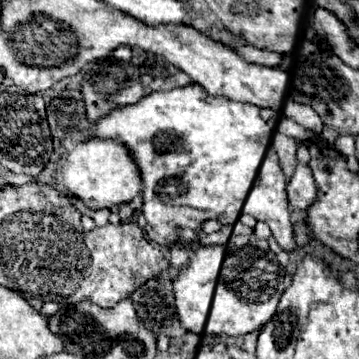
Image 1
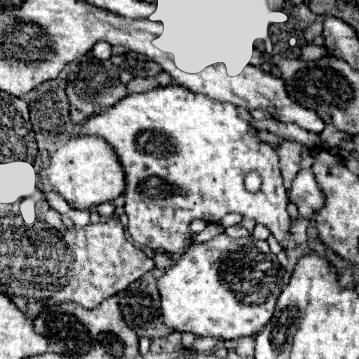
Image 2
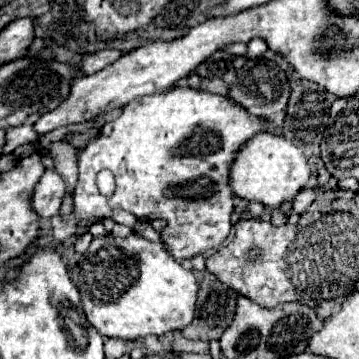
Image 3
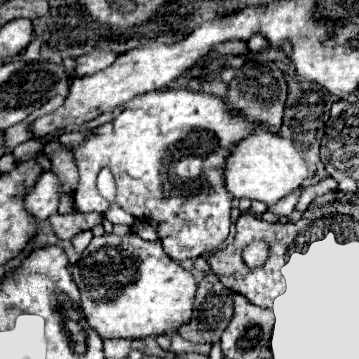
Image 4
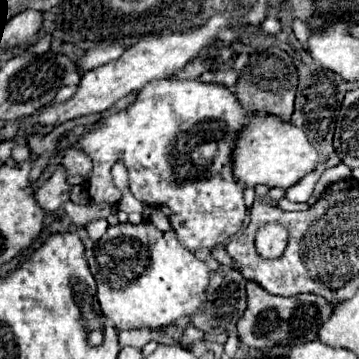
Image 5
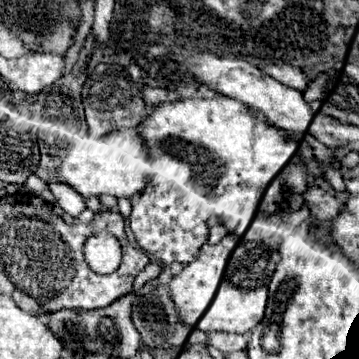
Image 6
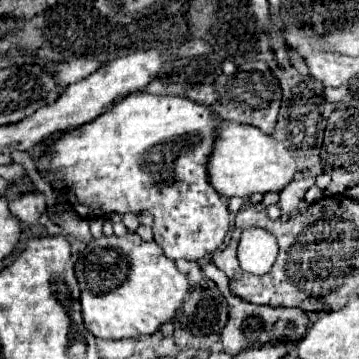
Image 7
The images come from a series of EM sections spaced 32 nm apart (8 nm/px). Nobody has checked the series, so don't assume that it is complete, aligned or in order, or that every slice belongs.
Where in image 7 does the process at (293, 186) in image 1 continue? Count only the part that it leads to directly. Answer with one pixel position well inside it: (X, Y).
(28, 210)

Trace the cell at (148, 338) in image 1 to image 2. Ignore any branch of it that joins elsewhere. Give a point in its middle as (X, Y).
(97, 337)

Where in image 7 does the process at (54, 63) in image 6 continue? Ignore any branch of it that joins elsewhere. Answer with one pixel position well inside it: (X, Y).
(334, 70)

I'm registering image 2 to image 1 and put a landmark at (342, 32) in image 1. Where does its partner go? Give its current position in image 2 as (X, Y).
(349, 37)

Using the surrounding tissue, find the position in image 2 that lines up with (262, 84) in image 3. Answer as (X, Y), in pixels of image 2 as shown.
(96, 84)

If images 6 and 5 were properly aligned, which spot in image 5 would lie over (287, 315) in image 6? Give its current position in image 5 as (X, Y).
(78, 311)

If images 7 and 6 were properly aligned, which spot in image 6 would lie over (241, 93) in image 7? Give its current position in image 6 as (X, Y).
(123, 97)

